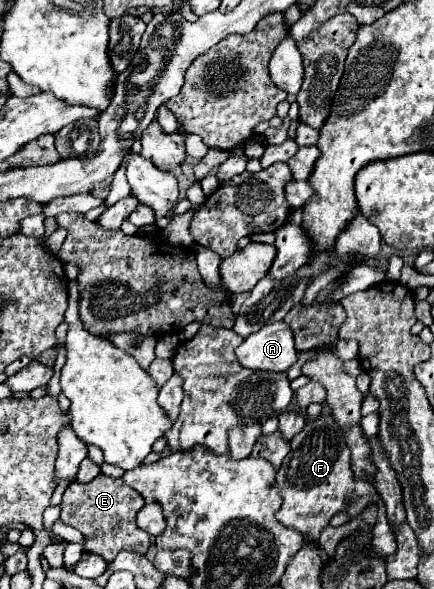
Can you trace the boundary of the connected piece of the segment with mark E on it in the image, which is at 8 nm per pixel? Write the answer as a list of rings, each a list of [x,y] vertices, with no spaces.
[[[98,474],[92,482],[80,484],[72,482],[62,498],[60,518],[80,530],[86,538],[86,550],[102,556],[108,564],[116,558],[116,552],[132,550],[136,554],[146,554],[150,546],[150,536],[136,526],[136,514],[144,506],[144,498],[124,484],[122,478],[106,478]]]

